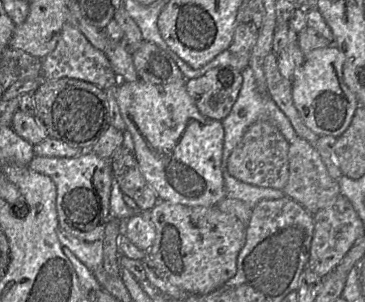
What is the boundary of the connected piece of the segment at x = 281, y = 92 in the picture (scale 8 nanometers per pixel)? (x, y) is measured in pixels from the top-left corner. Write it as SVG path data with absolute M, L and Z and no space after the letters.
M273 51L264 59L263 72L267 83L268 94L289 119L297 136L315 146L319 136L305 125L297 111L292 97L292 81L281 75L278 69L277 55Z

